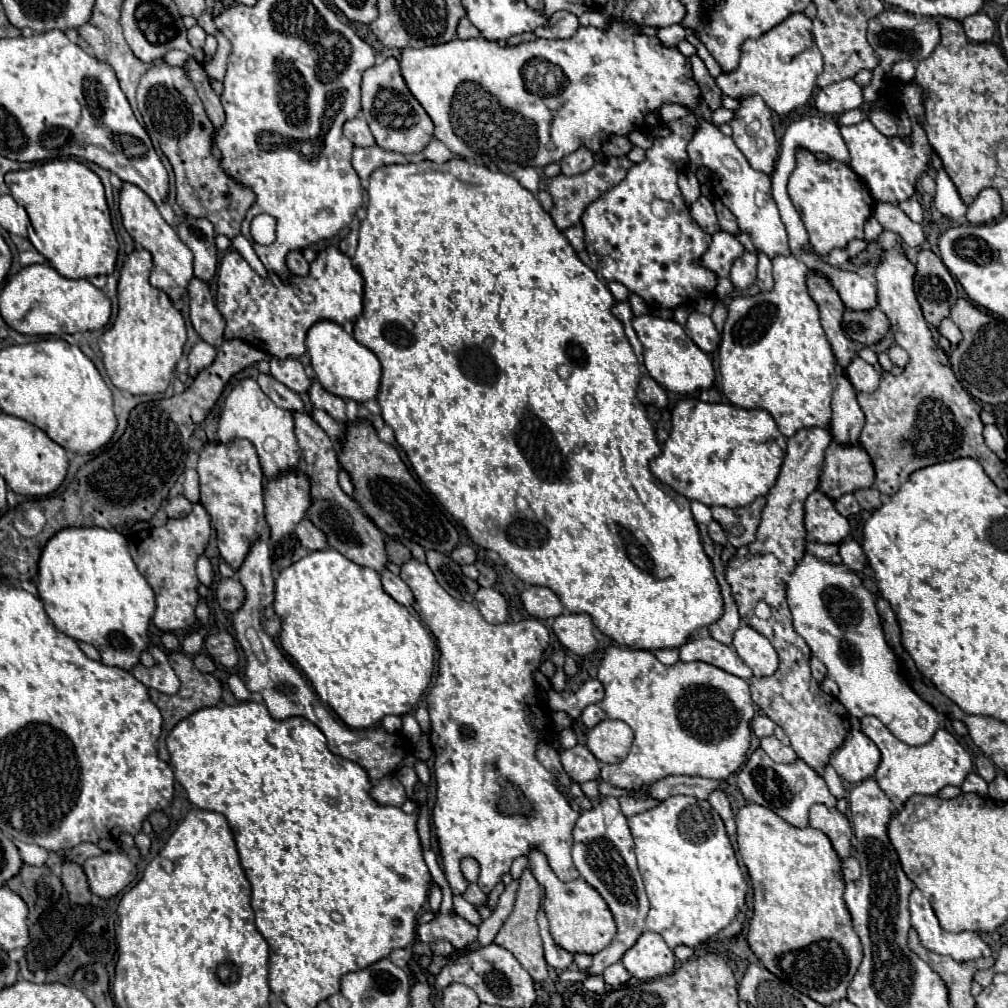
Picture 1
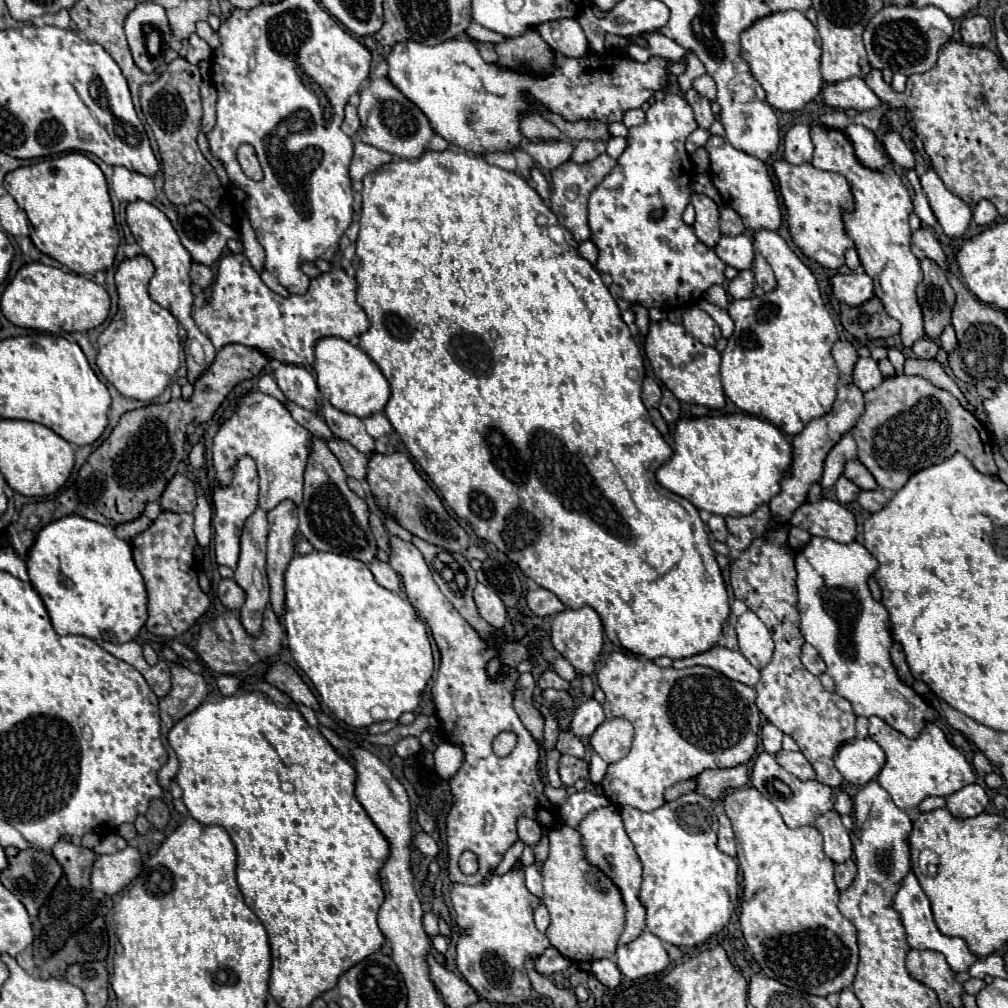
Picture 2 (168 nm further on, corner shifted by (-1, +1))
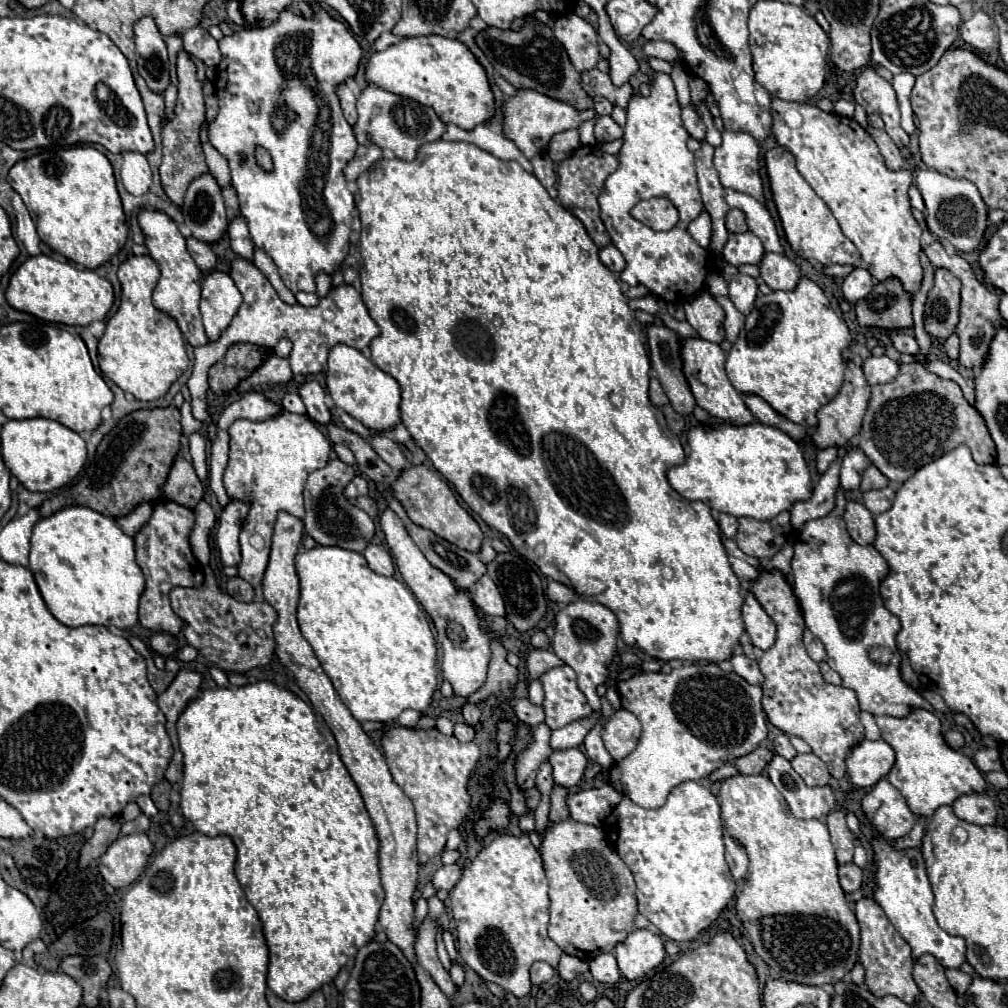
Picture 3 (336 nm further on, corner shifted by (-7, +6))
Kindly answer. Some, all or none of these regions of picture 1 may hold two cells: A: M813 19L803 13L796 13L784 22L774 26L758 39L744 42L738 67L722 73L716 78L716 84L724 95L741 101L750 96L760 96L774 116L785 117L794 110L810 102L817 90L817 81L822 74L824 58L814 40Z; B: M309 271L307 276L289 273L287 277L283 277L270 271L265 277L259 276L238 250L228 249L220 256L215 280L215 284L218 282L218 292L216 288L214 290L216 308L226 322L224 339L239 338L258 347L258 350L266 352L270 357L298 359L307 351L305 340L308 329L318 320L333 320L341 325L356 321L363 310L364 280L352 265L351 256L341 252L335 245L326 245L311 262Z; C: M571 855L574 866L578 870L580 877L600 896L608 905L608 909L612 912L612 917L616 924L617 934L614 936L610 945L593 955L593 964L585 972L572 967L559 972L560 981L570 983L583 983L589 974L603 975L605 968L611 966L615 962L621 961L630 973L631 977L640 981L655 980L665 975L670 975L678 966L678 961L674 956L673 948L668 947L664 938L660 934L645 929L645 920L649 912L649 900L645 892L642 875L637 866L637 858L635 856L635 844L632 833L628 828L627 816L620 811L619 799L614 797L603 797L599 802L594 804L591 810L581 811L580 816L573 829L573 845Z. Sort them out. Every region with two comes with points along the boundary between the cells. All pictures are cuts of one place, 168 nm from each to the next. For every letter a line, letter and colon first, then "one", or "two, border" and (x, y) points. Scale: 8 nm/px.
A: one
B: one
C: two, border (645, 929), (621, 956), (621, 960)

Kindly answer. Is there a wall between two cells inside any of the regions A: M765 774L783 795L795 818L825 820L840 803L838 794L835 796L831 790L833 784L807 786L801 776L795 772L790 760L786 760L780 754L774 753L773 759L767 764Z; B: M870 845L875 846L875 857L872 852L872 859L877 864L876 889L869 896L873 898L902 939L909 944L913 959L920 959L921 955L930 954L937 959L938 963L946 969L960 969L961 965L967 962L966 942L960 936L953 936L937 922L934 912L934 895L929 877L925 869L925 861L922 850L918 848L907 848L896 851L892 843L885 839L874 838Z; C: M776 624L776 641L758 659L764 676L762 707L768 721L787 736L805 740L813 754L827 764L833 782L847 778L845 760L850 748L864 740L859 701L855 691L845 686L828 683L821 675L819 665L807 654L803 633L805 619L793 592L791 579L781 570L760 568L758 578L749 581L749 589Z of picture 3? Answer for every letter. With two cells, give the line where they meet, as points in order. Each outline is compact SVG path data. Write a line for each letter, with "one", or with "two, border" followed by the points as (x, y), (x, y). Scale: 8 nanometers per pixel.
A: one
B: one
C: one

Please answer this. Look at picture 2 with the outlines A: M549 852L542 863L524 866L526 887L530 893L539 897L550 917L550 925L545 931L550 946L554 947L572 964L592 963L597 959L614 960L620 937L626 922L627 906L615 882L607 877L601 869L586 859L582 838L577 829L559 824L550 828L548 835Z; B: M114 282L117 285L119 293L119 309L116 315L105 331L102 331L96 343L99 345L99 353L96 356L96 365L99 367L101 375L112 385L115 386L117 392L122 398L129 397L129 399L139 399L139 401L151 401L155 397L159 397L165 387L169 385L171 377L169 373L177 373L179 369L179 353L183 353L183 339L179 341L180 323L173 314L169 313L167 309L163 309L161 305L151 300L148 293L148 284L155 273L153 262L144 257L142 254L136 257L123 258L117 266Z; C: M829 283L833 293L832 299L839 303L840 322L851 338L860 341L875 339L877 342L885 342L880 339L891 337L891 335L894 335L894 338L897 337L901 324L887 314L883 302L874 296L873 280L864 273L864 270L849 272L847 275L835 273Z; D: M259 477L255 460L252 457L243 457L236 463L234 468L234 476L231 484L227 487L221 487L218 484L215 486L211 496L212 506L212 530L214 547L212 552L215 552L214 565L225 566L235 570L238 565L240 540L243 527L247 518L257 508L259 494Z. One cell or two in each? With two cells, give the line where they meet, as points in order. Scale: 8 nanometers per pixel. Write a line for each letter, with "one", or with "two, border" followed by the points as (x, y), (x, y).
A: two, border (541, 863), (539, 866), (542, 877), (541, 900)
B: one
C: two, border (873, 296), (856, 306), (839, 305)
D: one

